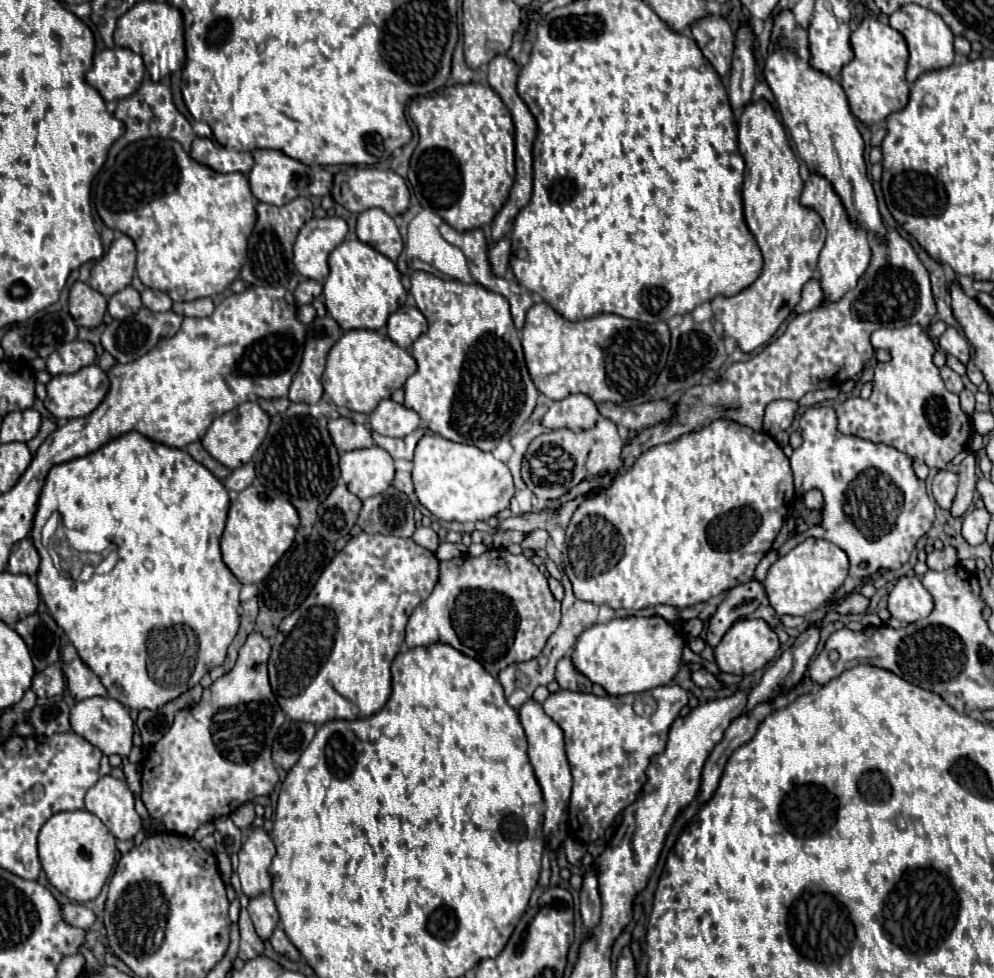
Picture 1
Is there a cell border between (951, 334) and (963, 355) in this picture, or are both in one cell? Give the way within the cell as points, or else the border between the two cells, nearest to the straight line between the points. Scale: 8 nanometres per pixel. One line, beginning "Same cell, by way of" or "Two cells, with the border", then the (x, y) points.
Same cell, by way of (965, 353)

